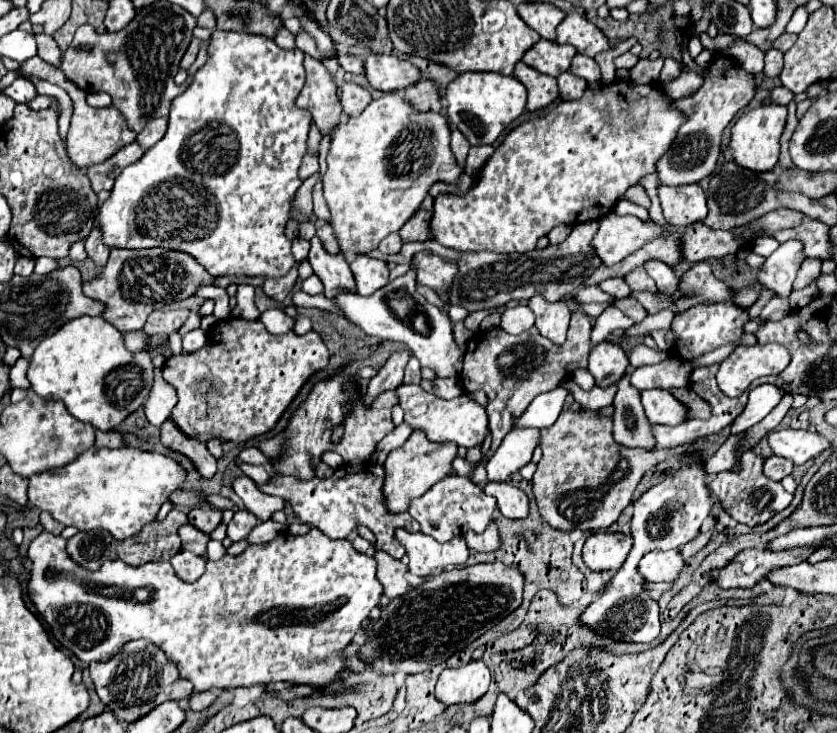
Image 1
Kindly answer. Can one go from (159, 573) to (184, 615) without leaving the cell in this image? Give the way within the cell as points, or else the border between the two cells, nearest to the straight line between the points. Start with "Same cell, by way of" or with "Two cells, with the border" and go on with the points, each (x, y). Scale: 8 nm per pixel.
Same cell, by way of (169, 596)

